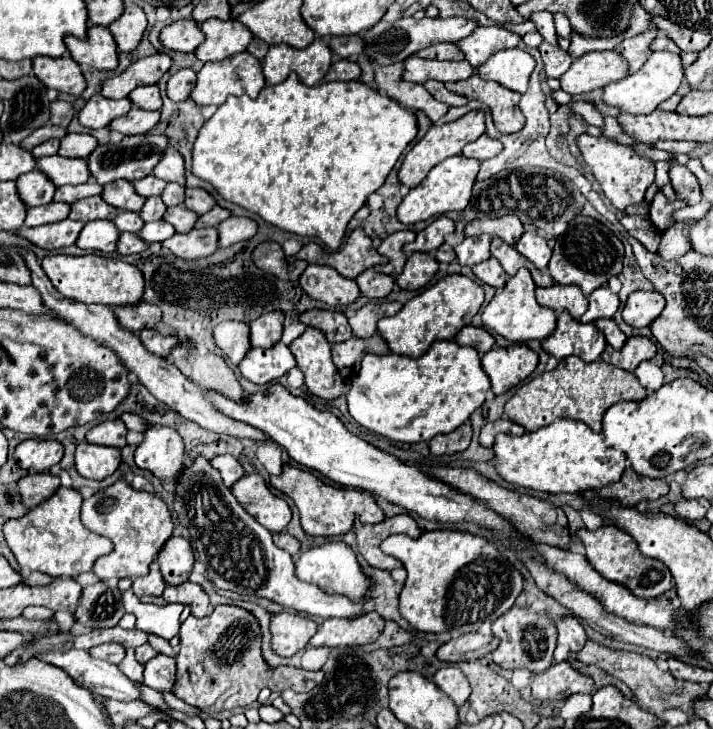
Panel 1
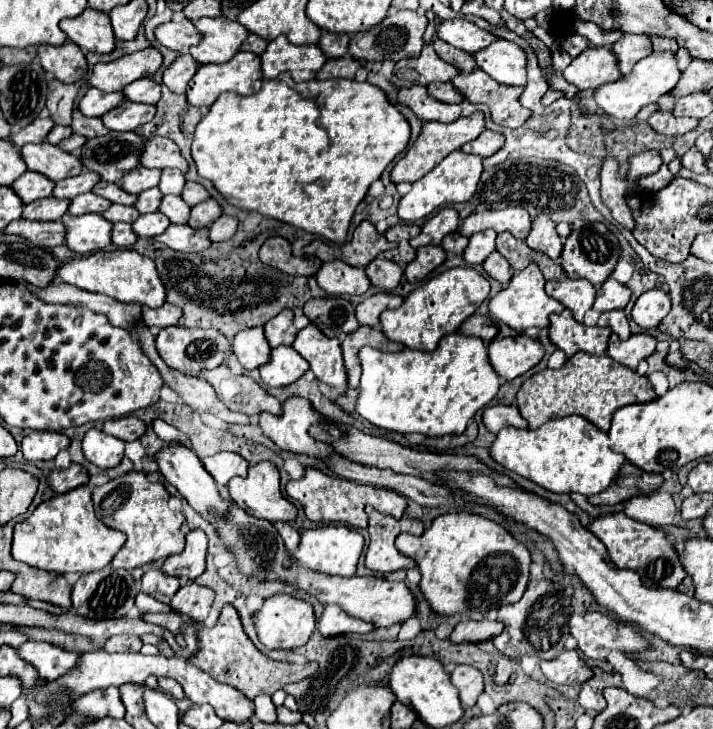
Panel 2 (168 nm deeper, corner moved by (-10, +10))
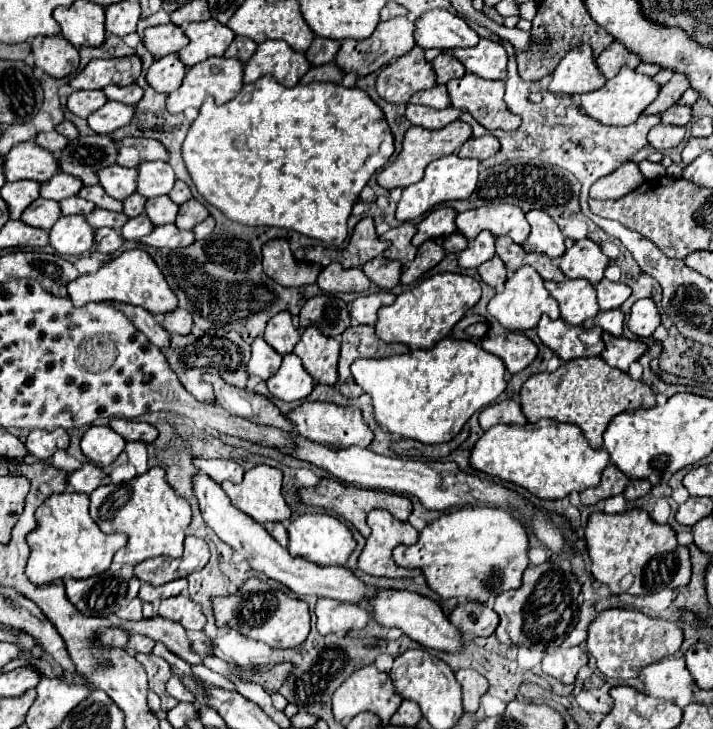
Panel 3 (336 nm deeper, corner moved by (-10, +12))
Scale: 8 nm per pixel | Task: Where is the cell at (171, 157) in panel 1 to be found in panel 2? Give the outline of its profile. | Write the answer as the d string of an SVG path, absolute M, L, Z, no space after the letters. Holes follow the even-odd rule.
M149 138L143 144L143 152L139 154L139 162L147 168L177 168L181 172L187 170L187 160L181 156L175 142L167 138Z

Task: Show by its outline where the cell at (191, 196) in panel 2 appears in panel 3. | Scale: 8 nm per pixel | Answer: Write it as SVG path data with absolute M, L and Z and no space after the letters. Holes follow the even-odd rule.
M177 180L175 186L173 186L173 190L169 192L169 198L171 198L175 204L183 204L183 202L191 200L193 194L191 194L191 188L189 188L183 180Z

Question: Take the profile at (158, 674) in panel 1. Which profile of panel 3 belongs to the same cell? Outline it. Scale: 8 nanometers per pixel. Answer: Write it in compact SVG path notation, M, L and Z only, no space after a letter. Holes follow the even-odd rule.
M171 676L171 680L167 682L167 694L177 698L179 702L193 702L195 700L191 696L191 692L187 692L187 688L183 688L183 682L177 676Z

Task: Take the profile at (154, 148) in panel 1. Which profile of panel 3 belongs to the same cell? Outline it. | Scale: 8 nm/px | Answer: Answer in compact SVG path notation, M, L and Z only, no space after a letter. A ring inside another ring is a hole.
M107 134L77 136L69 140L67 148L59 154L61 172L73 174L83 180L85 186L99 184L97 172L117 162L119 142Z

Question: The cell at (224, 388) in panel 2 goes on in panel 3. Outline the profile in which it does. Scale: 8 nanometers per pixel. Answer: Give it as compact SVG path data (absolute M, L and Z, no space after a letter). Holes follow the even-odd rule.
M215 378L213 392L215 392L217 404L223 406L233 416L241 416L241 418L247 418L247 420L251 420L255 424L263 424L263 426L291 430L291 424L281 414L281 410L263 394L249 392L239 386L227 384L221 378Z

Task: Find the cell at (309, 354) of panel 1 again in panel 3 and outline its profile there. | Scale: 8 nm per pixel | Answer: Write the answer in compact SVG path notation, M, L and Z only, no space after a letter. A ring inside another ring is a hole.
M309 326L301 334L301 340L295 344L293 352L303 360L303 368L315 382L327 386L337 384L339 342L335 338L323 336L315 326Z

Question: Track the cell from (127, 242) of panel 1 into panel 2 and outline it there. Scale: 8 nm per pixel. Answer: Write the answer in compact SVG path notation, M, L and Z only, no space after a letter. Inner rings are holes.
M125 222L113 224L113 230L111 230L111 242L113 242L115 246L119 246L119 248L129 248L135 240L137 240L137 236L133 234L131 224L125 224Z

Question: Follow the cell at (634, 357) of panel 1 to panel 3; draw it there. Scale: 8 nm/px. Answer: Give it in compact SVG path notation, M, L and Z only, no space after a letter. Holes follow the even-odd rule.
M603 334L603 342L605 342L605 350L601 352L601 358L609 364L615 366L623 372L627 372L627 368L631 366L631 362L639 360L645 352L647 352L647 344L641 340L627 340L627 338L615 338L611 334Z

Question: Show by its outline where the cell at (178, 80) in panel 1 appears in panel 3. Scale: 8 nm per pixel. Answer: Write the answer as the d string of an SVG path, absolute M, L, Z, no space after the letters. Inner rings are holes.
M171 54L171 56L163 56L157 62L153 62L153 66L147 70L147 82L157 92L171 94L179 88L185 74L187 74L187 68L179 60L179 56Z

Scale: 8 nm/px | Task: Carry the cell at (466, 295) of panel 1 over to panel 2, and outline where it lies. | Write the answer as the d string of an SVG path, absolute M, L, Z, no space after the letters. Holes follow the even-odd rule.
M451 268L415 288L399 308L385 310L381 314L381 330L387 340L401 342L405 348L433 352L439 340L445 334L457 332L461 322L469 318L487 296L489 280L475 268Z

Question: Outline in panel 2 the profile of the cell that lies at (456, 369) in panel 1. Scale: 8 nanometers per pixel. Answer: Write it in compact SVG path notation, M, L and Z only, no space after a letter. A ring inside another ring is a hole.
M453 332L441 338L437 350L433 352L415 352L415 350L401 350L401 352L381 352L371 346L363 346L357 354L361 364L361 386L357 398L357 414L371 422L377 428L399 432L399 434L425 434L425 436L447 436L447 434L461 434L467 428L467 422L475 416L475 412L487 406L495 394L499 392L499 376L493 370L487 346L481 338L465 336L461 332Z

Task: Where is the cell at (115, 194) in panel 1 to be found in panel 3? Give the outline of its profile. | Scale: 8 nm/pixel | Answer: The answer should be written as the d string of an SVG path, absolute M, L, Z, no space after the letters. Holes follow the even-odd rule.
M99 184L97 186L83 186L79 196L91 200L97 208L107 208L107 210L113 210L113 212L121 212L123 210L123 202L111 198Z

